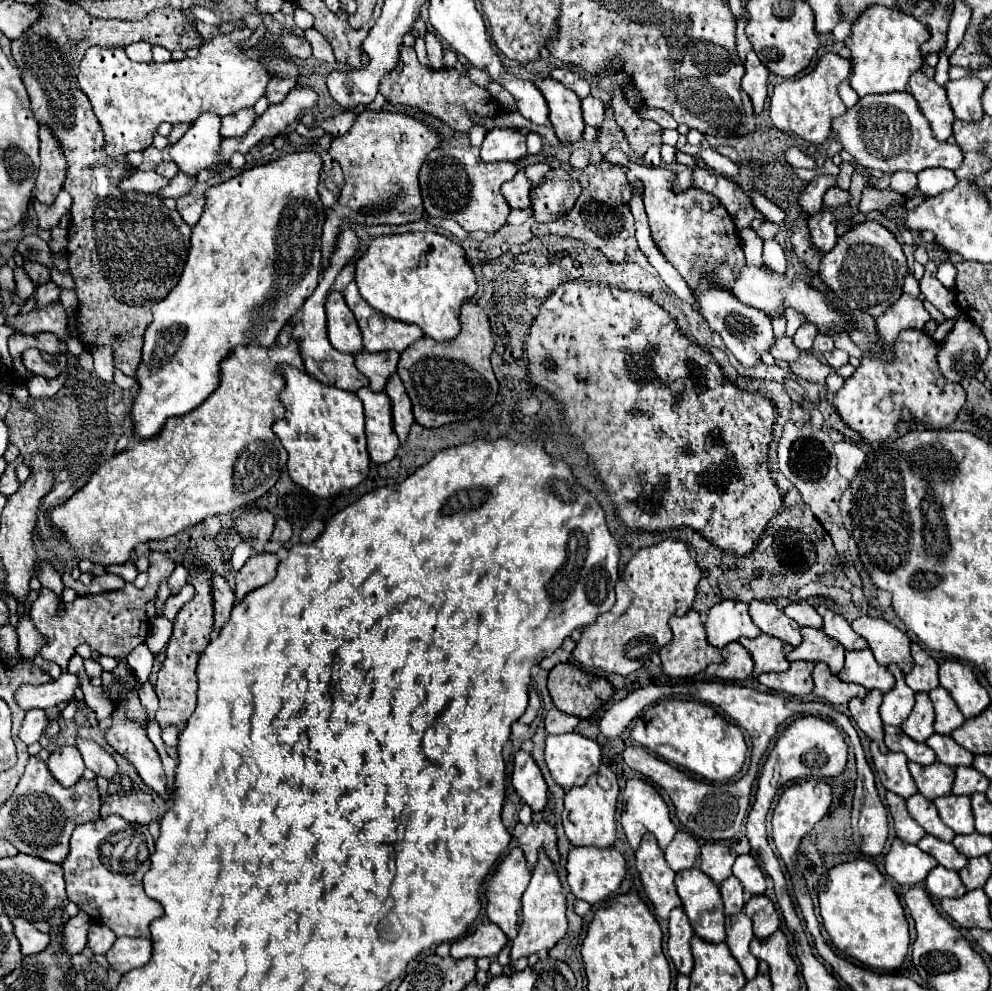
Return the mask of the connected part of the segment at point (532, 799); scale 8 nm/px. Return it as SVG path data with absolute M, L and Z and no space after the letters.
M518 751L514 757L514 771L512 771L512 785L516 795L534 811L542 811L546 805L548 787L544 777L534 763L532 755L526 751Z

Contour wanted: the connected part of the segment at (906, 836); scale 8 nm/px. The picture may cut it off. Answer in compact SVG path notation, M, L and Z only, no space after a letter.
M888 791L886 793L886 803L888 803L892 819L894 819L896 837L902 839L904 843L914 843L916 845L922 839L922 835L926 835L926 831L908 815L906 801L900 795Z

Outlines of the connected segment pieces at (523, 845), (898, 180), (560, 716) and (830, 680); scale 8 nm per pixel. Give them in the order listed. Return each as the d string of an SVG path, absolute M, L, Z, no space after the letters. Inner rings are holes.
M544 821L530 823L530 825L518 823L514 827L514 837L518 839L520 849L524 851L530 869L536 865L540 847L546 851L546 855L552 859L552 863L558 863L560 855L556 849L556 833L554 833L554 827L550 827L548 823L544 823Z
M894 173L890 181L890 189L908 195L916 187L916 175L914 173Z
M552 707L544 719L544 725L546 725L546 731L550 735L560 735L560 733L570 733L574 731L574 727L578 725L578 717L574 715L568 715L568 713L562 713L558 711L556 707Z
M822 661L816 663L812 677L814 677L814 691L812 693L826 703L842 705L854 697L862 699L866 695L866 689L862 685L840 681L836 675L830 673L828 665Z

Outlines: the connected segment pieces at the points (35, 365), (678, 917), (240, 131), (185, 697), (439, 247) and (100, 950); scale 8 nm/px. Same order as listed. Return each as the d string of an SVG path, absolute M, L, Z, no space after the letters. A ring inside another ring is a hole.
M26 349L20 359L26 365L26 369L34 375L42 375L42 377L52 379L52 377L58 377L60 371L62 371L62 367L54 367L52 363L48 363L48 359L42 357L38 349Z
M682 907L672 909L670 919L670 939L668 939L668 953L676 965L676 969L682 975L690 975L694 959L692 959L692 949L690 949L690 939L694 935L694 929L684 913Z
M240 109L238 113L226 115L222 117L222 127L220 127L220 135L222 137L240 137L244 135L256 121L256 113L254 109Z
M202 563L202 569L196 569L196 575L190 579L190 585L194 587L196 595L192 601L188 601L180 613L174 619L174 633L168 641L166 647L166 659L164 665L158 673L156 681L156 695L160 699L160 707L156 713L156 721L160 727L166 727L168 723L178 725L178 729L184 729L186 719L194 713L196 707L196 665L210 643L210 633L212 633L212 615L214 615L214 605L212 605L212 585L210 585L210 569Z
M404 233L404 235L384 235L370 243L368 251L358 259L356 263L356 283L360 289L360 295L374 305L376 311L380 311L386 317L398 319L402 323L416 323L424 331L426 337L432 337L434 341L452 341L460 333L460 307L468 299L474 297L478 283L476 275L466 261L464 249L440 233Z
M92 923L90 931L88 931L88 949L94 955L106 955L106 951L114 945L116 935L112 933L112 929L108 929L102 923Z

